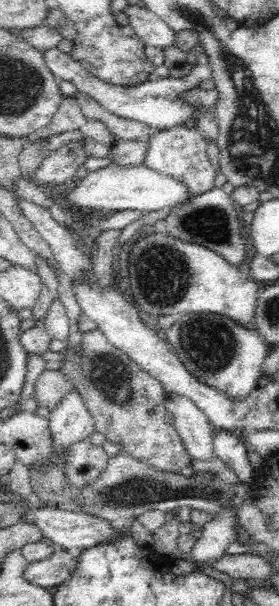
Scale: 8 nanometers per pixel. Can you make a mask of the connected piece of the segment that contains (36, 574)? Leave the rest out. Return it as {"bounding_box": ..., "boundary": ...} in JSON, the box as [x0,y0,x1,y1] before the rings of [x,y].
{"bounding_box":[24,549,77,589],"boundary":[[[56,549],[51,556],[27,565],[24,577],[28,582],[47,589],[63,584],[76,567],[77,552]]]}

